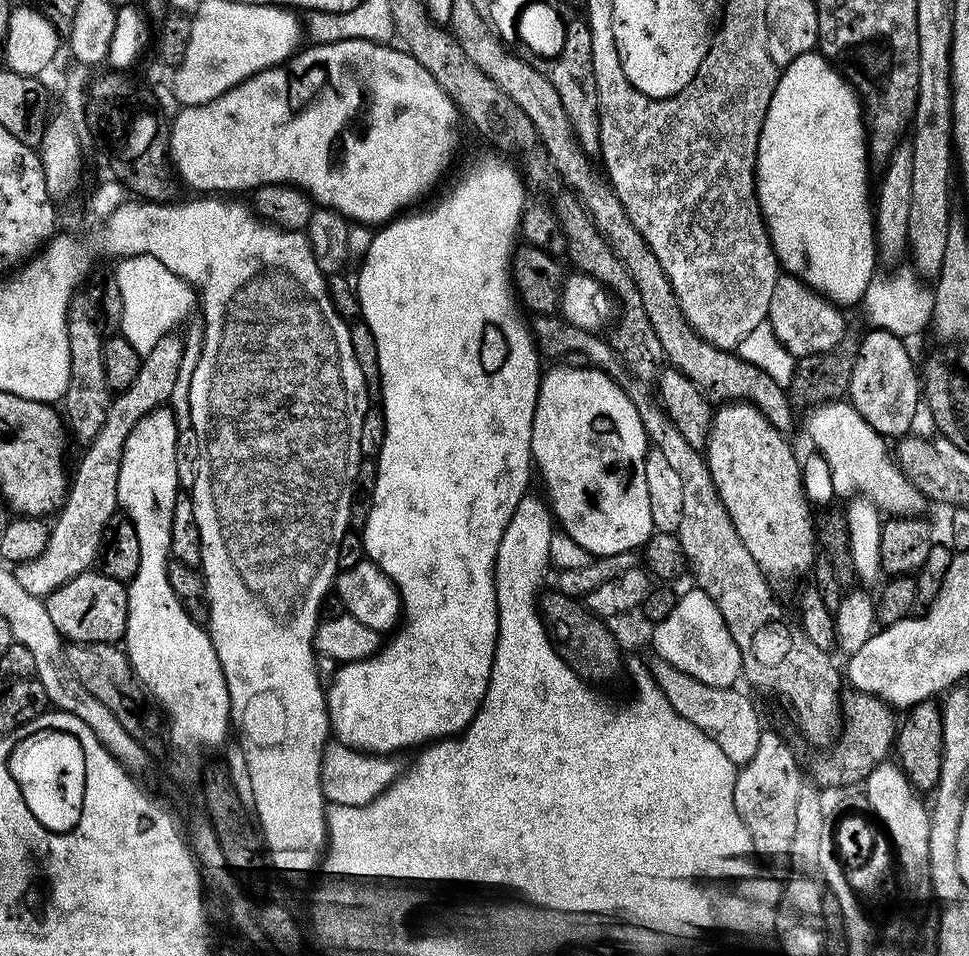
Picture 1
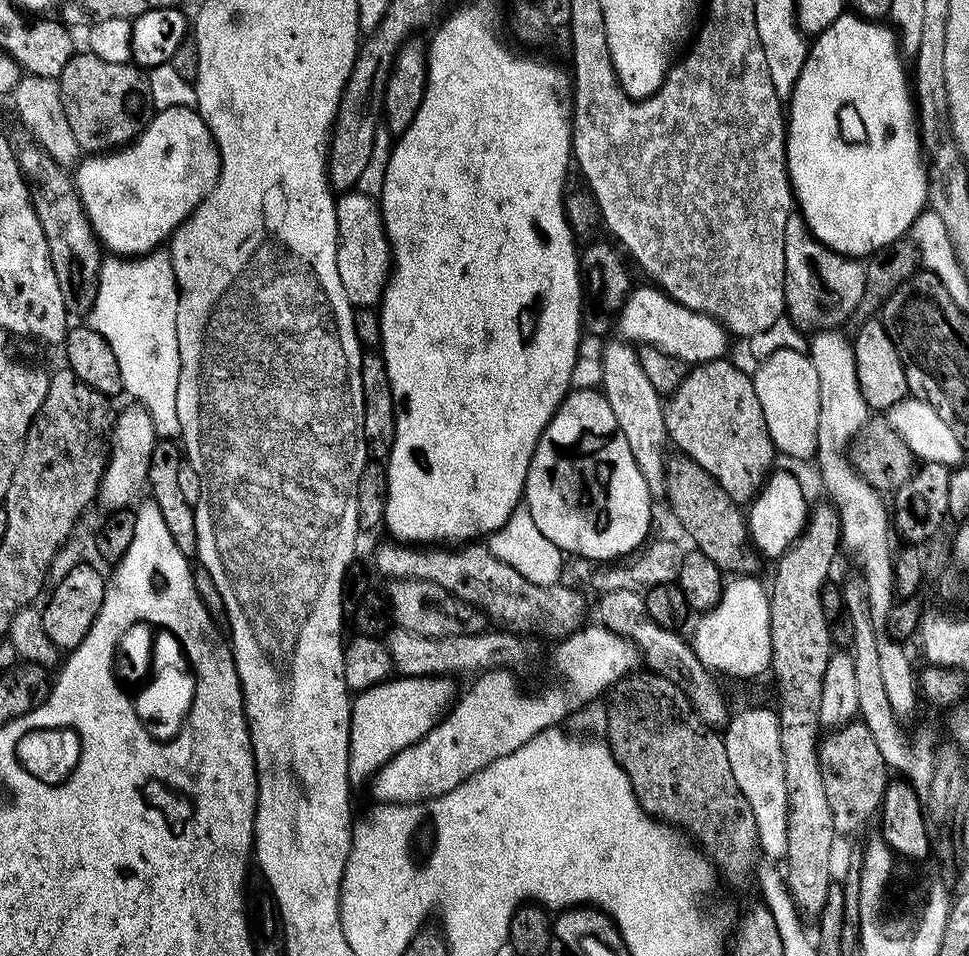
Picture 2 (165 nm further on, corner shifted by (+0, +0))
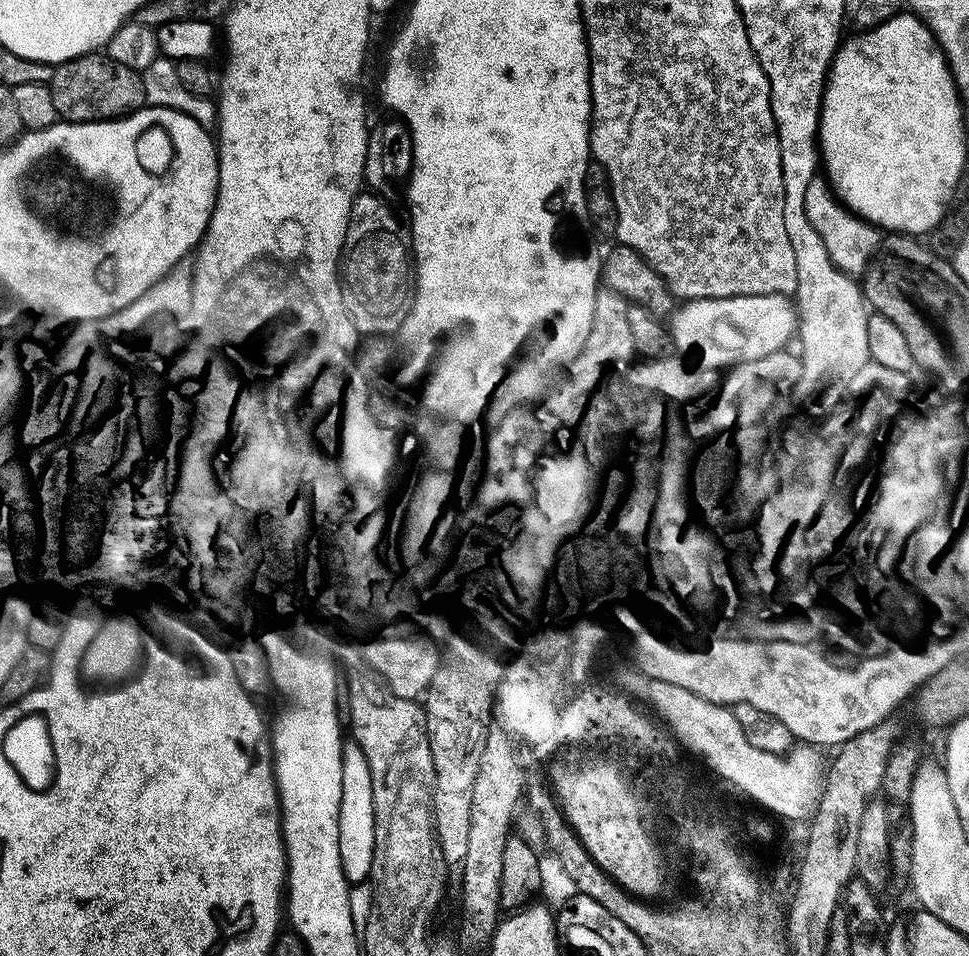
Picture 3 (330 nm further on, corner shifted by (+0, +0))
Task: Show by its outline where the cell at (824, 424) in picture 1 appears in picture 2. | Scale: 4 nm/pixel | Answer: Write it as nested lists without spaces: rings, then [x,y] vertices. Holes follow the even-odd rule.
[[[782,348],[764,361],[761,361],[757,367],[758,370],[756,372],[753,371],[752,374],[754,388],[775,449],[781,455],[784,453],[798,460],[806,460],[810,457],[813,459],[818,452],[817,428],[820,421],[821,382],[811,357],[801,350]]]

